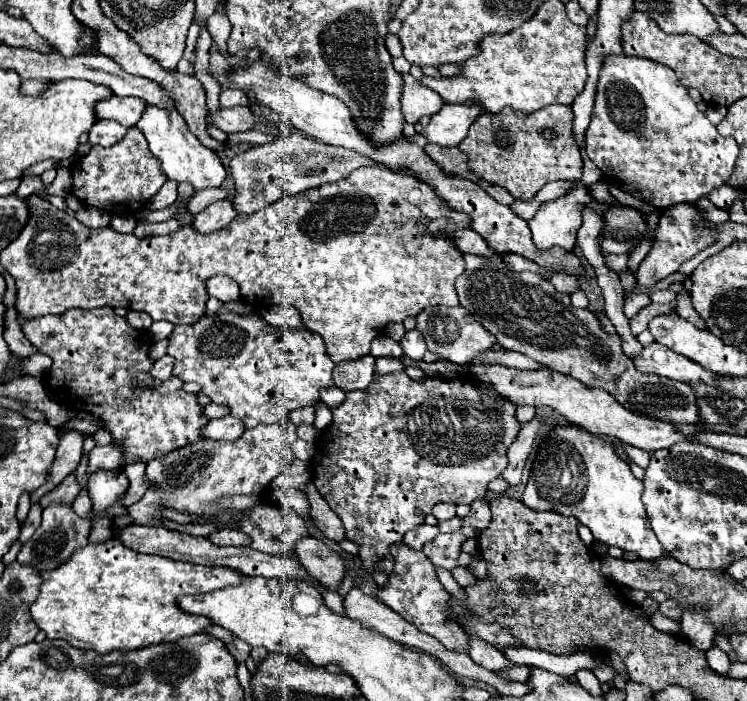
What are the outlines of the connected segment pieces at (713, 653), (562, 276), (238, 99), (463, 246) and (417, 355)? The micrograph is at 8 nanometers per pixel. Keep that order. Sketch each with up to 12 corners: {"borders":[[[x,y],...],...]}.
{"borders":[[[722,649],[706,653],[708,665],[720,675],[728,673],[730,659]],[[566,273],[550,277],[558,291],[574,293],[580,287],[578,279]],[[238,89],[220,93],[220,107],[248,105],[246,93]],[[470,229],[450,235],[462,253],[494,255],[486,241]],[[416,329],[406,331],[400,345],[404,355],[420,361],[426,341]]]}

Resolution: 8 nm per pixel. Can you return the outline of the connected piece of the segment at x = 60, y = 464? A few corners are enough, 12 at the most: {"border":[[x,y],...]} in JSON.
{"border":[[78,431],[62,435],[46,483],[30,493],[38,503],[78,467],[82,441]]}

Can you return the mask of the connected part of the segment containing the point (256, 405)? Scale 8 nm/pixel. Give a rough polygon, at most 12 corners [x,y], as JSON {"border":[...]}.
{"border":[[204,315],[168,337],[174,375],[246,429],[334,387],[318,333]]}

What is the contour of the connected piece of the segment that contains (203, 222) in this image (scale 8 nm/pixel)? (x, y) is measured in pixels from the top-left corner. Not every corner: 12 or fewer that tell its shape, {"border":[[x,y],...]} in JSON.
{"border":[[212,203],[194,217],[192,227],[212,233],[236,217],[234,203]]}

